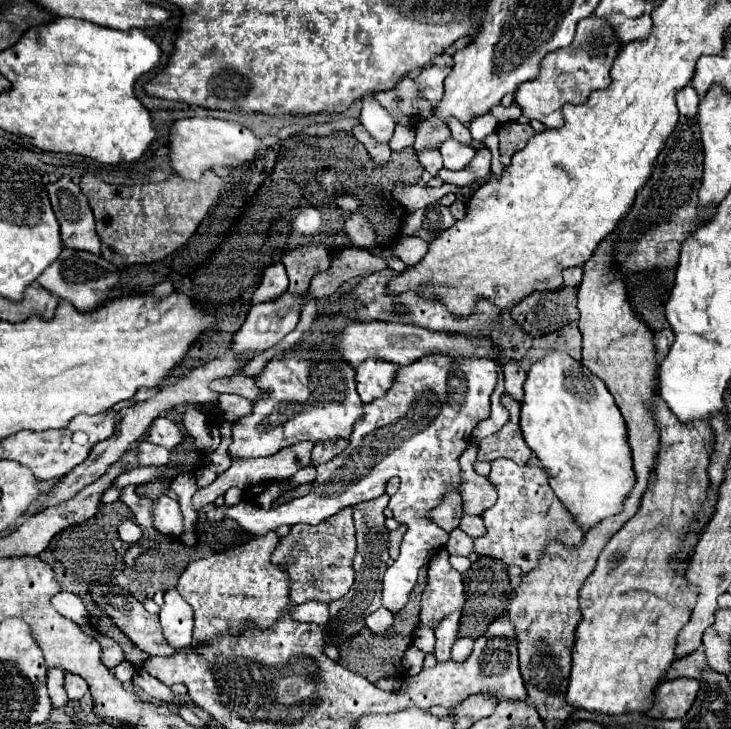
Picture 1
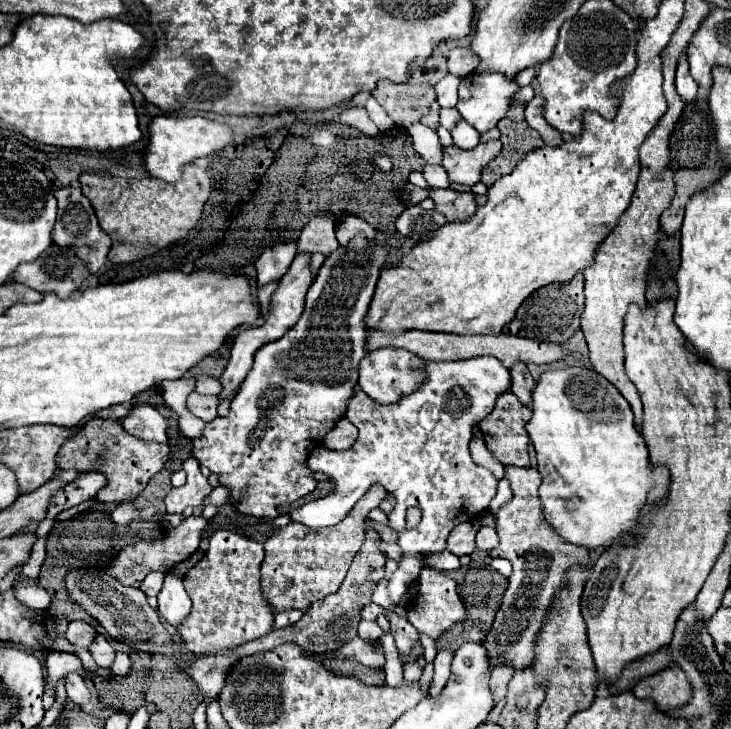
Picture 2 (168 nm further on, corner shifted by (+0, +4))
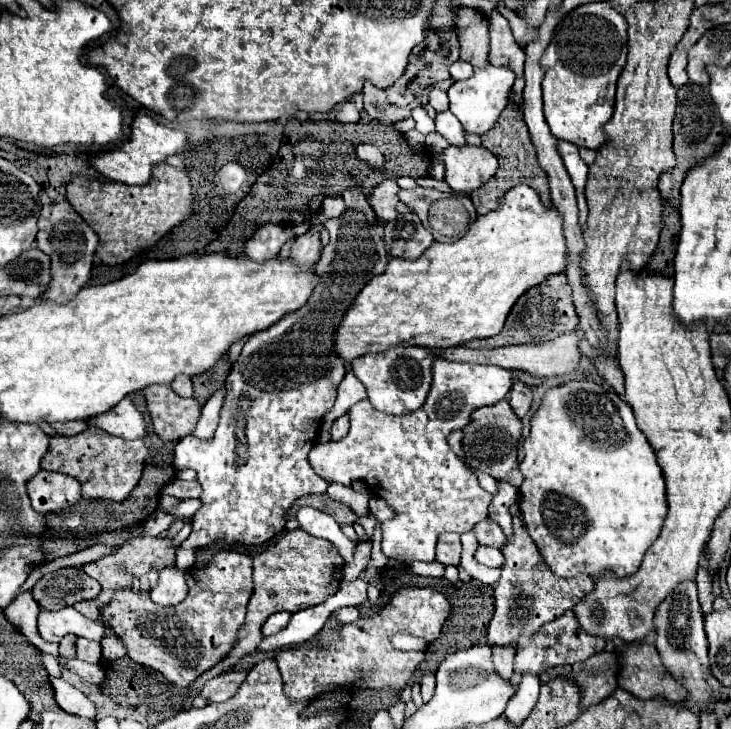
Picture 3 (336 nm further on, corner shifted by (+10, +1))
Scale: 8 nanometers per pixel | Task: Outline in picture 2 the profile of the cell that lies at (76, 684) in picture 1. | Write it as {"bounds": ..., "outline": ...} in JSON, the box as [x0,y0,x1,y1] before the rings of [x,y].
{"bounds":[67,673,89,705],"outline":[[[77,673],[67,675],[67,697],[75,703],[75,705],[85,705],[89,701],[89,689],[85,685],[85,679]]]}

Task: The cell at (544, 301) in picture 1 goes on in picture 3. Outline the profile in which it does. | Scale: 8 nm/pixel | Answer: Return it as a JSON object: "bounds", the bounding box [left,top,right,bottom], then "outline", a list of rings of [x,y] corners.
{"bounds":[465,274,577,348],"outline":[[[555,274],[555,276],[551,276],[551,278],[547,278],[547,280],[543,280],[539,286],[535,286],[535,288],[531,288],[531,290],[527,290],[517,302],[515,302],[515,306],[511,308],[511,316],[507,318],[507,322],[505,322],[505,328],[503,328],[503,332],[499,332],[497,336],[491,336],[491,338],[483,338],[483,340],[471,340],[469,344],[465,344],[465,346],[469,346],[469,348],[497,348],[497,346],[511,346],[511,344],[529,344],[529,342],[547,342],[547,340],[553,340],[553,338],[557,338],[557,336],[561,336],[561,334],[567,334],[567,332],[573,332],[575,330],[575,326],[577,326],[577,314],[575,314],[575,306],[573,306],[573,298],[571,298],[571,286],[569,286],[569,282],[567,282],[567,276],[565,274]]]}

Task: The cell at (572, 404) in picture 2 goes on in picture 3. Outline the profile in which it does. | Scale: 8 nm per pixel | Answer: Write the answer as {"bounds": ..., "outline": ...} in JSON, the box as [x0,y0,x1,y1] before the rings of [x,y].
{"bounds":[519,380,667,578],"outline":[[[565,380],[563,384],[553,386],[545,392],[537,412],[531,416],[531,430],[529,430],[527,440],[523,442],[523,452],[525,452],[525,458],[519,464],[519,468],[525,476],[525,482],[519,488],[519,494],[521,494],[519,506],[523,512],[525,524],[529,528],[529,534],[535,540],[537,548],[541,550],[549,568],[561,578],[571,578],[581,572],[589,574],[591,578],[597,578],[599,572],[603,572],[603,570],[613,570],[619,576],[625,576],[625,574],[629,576],[629,574],[637,572],[637,564],[641,564],[643,554],[647,552],[649,544],[653,544],[653,540],[657,540],[657,536],[659,536],[667,508],[665,508],[665,482],[661,476],[661,466],[657,464],[655,452],[653,452],[651,444],[645,440],[645,434],[639,430],[629,404],[623,402],[621,396],[605,384],[595,384],[589,380]]]}

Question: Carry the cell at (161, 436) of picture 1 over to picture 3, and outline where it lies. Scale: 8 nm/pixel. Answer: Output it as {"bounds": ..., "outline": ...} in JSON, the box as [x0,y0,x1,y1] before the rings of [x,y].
{"bounds":[91,398,147,440],"outline":[[[123,398],[109,412],[91,418],[91,424],[123,440],[143,440],[147,436],[145,420],[129,398]]]}

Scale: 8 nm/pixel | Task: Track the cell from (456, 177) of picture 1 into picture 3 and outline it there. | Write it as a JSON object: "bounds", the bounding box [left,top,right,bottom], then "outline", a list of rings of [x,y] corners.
{"bounds":[431,146,497,194],"outline":[[[449,146],[445,150],[431,154],[433,162],[443,162],[445,166],[445,182],[457,190],[471,194],[481,188],[497,170],[497,156],[487,148],[479,146]]]}

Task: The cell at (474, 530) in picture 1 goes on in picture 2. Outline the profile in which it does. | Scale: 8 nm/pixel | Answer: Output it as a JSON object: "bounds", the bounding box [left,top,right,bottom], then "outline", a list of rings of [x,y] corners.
{"bounds":[477,527,499,555],"outline":[[[481,527],[481,529],[477,531],[477,549],[479,549],[479,551],[485,551],[485,553],[489,555],[489,551],[491,551],[495,545],[499,545],[497,533],[495,533],[491,527]]]}

